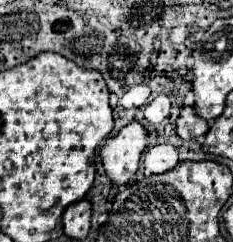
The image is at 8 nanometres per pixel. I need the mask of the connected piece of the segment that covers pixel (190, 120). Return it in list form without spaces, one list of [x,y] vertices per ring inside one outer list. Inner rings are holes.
[[[182,107],[182,113],[176,121],[176,135],[180,139],[190,141],[190,139],[204,137],[206,131],[208,131],[208,123],[202,117],[196,117],[192,107]]]

